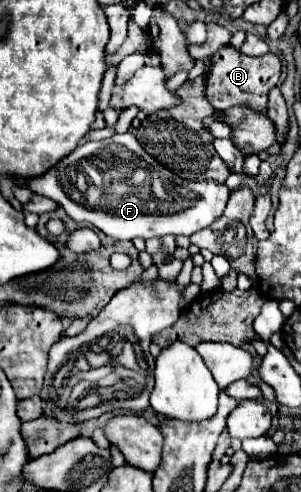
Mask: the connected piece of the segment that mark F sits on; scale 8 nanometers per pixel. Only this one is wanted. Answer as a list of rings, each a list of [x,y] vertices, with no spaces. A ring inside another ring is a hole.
[[[132,134],[86,142],[42,176],[28,178],[24,184],[34,194],[58,202],[72,220],[98,228],[116,240],[148,240],[166,234],[190,236],[210,226],[214,218],[220,218],[230,196],[230,190],[220,182],[192,182],[172,174],[156,162]],[[128,168],[134,168],[130,176],[132,190],[128,190]]]

